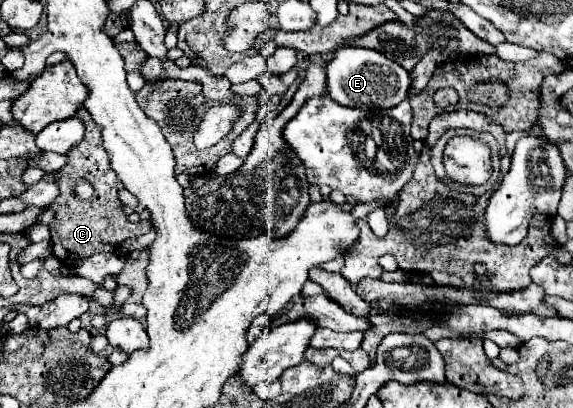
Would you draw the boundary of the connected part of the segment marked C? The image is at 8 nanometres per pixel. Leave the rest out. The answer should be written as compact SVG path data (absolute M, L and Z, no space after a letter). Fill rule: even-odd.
M80 107L78 109L78 119L86 125L84 139L78 147L74 147L68 153L68 165L58 171L58 185L60 185L60 197L42 211L38 217L38 223L42 221L44 225L50 227L52 231L53 254L66 267L72 267L75 262L82 261L94 253L106 253L114 251L120 243L124 243L130 237L144 235L152 229L152 223L130 223L126 215L120 209L120 199L118 199L118 189L116 189L116 177L114 171L110 169L110 159L106 157L106 149L102 149L102 133L98 125L94 125L90 113ZM84 179L94 187L94 197L88 201L82 201L74 195L76 181Z

